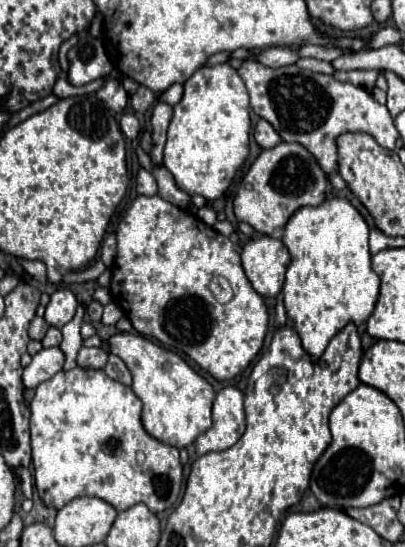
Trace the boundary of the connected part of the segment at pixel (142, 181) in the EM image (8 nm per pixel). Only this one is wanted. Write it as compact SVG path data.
M144 168L138 170L136 190L138 190L138 194L144 194L144 196L154 196L154 194L158 194L158 184L156 184L154 176L148 174L148 170L144 170Z

